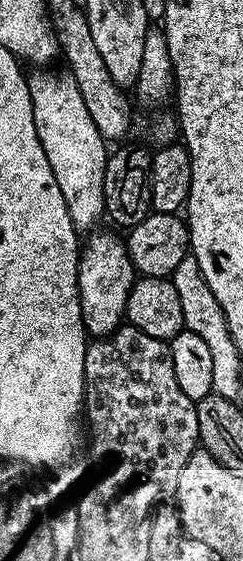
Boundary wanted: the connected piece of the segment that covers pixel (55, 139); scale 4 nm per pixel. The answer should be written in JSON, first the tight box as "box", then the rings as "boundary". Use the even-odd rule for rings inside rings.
{"box":[28,69,107,233],"boundary":[[[37,69],[34,75],[28,76],[31,105],[35,117],[35,129],[39,141],[43,145],[43,153],[47,153],[47,165],[51,165],[51,173],[55,173],[55,182],[59,185],[59,193],[63,193],[63,201],[67,201],[67,213],[71,213],[71,221],[78,232],[85,233],[98,226],[97,218],[105,215],[105,161],[107,158],[107,140],[99,133],[95,121],[91,121],[91,113],[87,113],[87,104],[83,101],[83,93],[75,85],[73,76],[68,73],[56,75],[53,69]]]}

